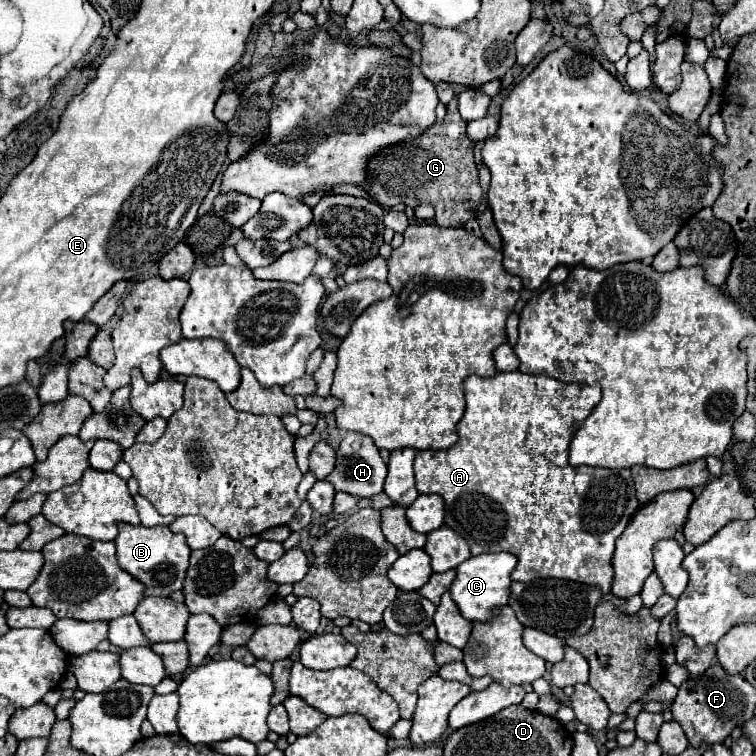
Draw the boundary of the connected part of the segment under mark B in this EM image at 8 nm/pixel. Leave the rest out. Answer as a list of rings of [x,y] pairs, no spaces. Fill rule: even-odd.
[[[118,525],[116,543],[116,559],[120,567],[132,573],[138,581],[146,585],[146,597],[168,597],[172,591],[182,589],[190,547],[182,533],[172,533],[168,527],[144,527],[144,525]]]

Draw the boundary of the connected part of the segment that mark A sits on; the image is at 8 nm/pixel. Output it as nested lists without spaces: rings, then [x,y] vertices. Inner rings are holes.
[[[520,371],[512,373],[498,373],[496,377],[478,377],[470,375],[464,381],[464,391],[466,391],[466,413],[458,423],[458,443],[446,451],[418,451],[414,460],[414,474],[416,489],[420,493],[438,493],[444,497],[446,503],[446,517],[444,523],[460,533],[468,545],[472,555],[480,553],[490,553],[490,551],[508,551],[518,557],[518,565],[511,573],[512,581],[532,581],[536,577],[556,577],[556,579],[570,579],[570,581],[580,581],[586,585],[598,585],[602,593],[608,593],[612,587],[612,565],[610,557],[614,553],[614,541],[622,535],[622,529],[630,523],[634,517],[636,509],[640,507],[636,493],[634,493],[634,481],[630,475],[630,469],[600,469],[600,467],[572,467],[568,463],[568,447],[574,437],[574,433],[580,429],[584,419],[592,413],[592,409],[600,401],[600,385],[578,385],[578,383],[562,383],[558,379],[546,377],[546,375],[526,375]]]

